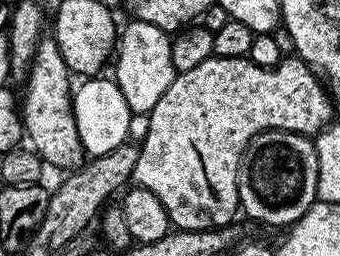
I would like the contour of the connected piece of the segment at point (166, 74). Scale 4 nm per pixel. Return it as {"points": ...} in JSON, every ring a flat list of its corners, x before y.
{"points":[[130,20,130,25,120,30,119,48,115,53,117,74,115,80,123,99,127,99,130,113,147,113,163,99,163,91,171,87,175,70,172,63,172,45,170,34,163,32,146,21]]}

